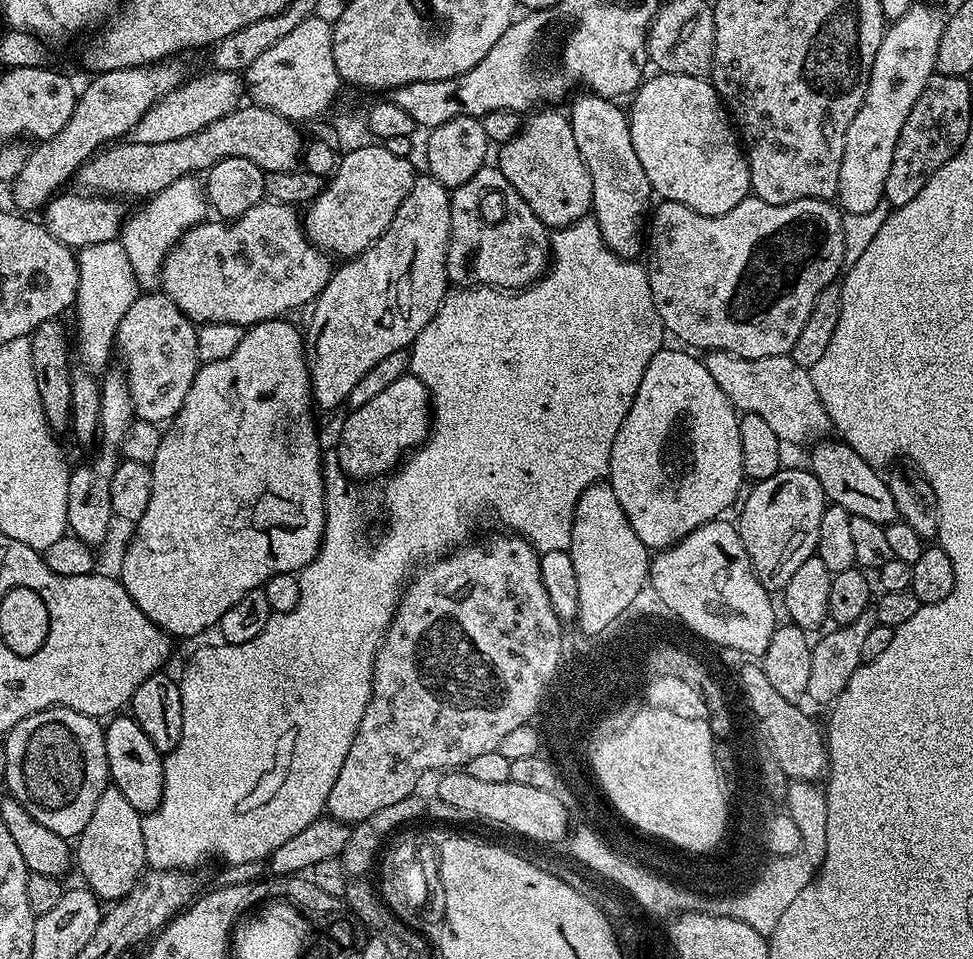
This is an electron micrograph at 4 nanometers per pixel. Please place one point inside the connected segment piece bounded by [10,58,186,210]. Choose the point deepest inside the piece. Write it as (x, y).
(108, 107)

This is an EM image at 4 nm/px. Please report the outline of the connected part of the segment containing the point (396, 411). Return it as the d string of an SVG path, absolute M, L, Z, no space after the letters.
M411 374L400 376L398 382L390 382L390 386L370 398L366 406L353 408L347 414L340 428L340 445L335 445L334 451L340 457L345 474L357 481L368 480L371 476L387 477L409 453L423 444L432 427L428 391L424 383Z

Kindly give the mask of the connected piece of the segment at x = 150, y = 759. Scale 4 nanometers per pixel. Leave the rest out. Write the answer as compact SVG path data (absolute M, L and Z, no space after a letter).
M116 714L107 721L104 741L111 783L122 790L126 802L130 802L130 806L142 814L159 808L164 793L164 756L156 749L154 742L146 738L146 730L142 730L131 715Z

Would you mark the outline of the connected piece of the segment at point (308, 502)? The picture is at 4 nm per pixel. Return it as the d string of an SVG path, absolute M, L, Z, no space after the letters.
M288 318L263 320L261 324L253 324L241 335L238 346L226 358L201 363L194 374L194 382L190 382L190 394L186 394L186 402L178 410L178 414L163 429L160 445L154 454L151 464L152 489L150 490L150 506L146 506L146 514L135 521L136 533L120 560L118 579L134 598L138 610L150 618L164 632L173 638L179 636L200 636L207 628L215 629L219 625L222 614L255 588L263 588L271 576L283 572L299 573L320 552L320 540L324 536L324 462L320 436L316 433L316 424L312 421L314 401L312 399L312 379L308 373L308 357L306 340Z

